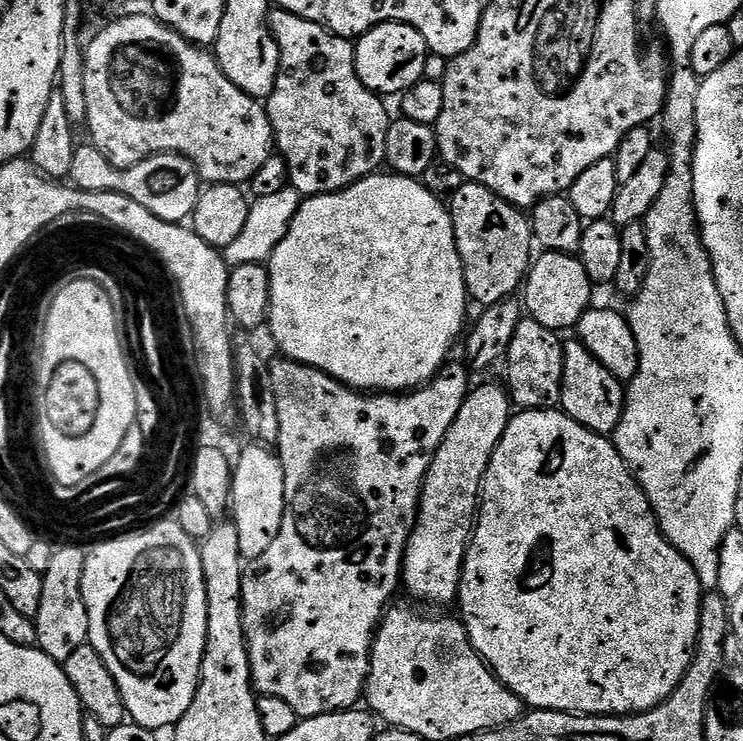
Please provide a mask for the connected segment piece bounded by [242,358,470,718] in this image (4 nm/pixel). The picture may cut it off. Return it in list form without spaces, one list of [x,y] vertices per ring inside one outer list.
[[[279,359],[271,361],[270,378],[273,382],[278,408],[278,427],[281,431],[278,455],[286,478],[286,506],[282,530],[278,530],[278,538],[274,538],[270,550],[263,552],[258,559],[245,567],[242,578],[242,618],[244,637],[248,643],[253,688],[260,696],[282,698],[282,702],[294,706],[297,717],[307,718],[355,709],[359,705],[356,703],[359,700],[361,703],[365,695],[368,687],[368,667],[372,661],[374,633],[379,628],[384,613],[393,603],[392,595],[395,594],[396,587],[398,589],[401,587],[404,552],[408,549],[408,539],[416,524],[416,511],[420,509],[420,492],[424,489],[424,479],[442,438],[446,438],[446,430],[450,430],[454,418],[458,416],[458,410],[462,408],[462,402],[469,394],[469,369],[463,363],[460,365],[448,362],[423,388],[403,394],[365,394],[357,389],[348,388],[316,368],[299,364],[297,360]]]

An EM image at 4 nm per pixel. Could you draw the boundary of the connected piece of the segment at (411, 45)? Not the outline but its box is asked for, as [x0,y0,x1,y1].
[355,23,429,97]

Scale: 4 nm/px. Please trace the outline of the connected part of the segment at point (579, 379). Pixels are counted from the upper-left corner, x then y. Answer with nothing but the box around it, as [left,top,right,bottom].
[559,338,625,437]

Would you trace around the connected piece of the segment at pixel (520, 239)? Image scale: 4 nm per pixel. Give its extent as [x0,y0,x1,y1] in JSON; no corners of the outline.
[450,182,534,306]

